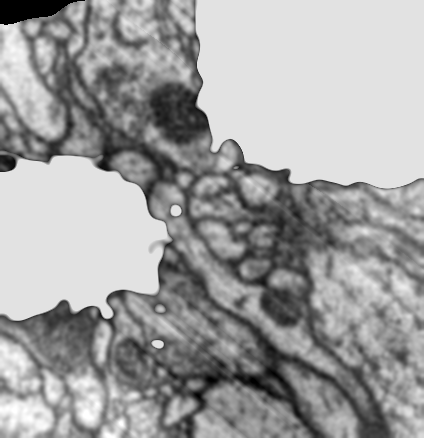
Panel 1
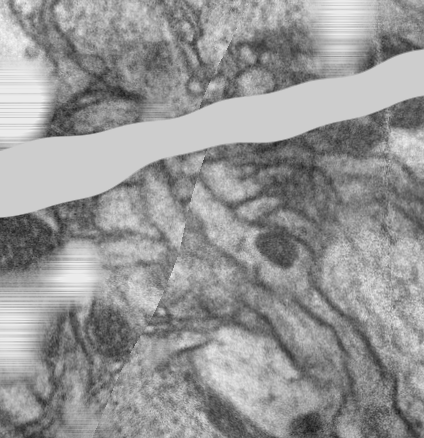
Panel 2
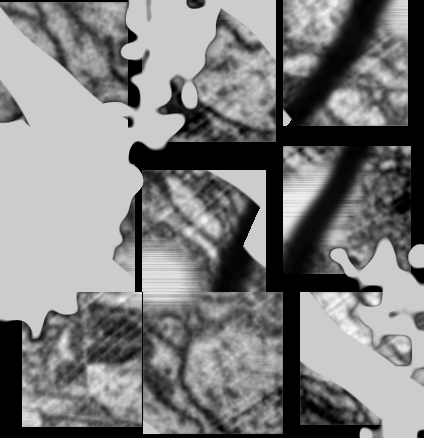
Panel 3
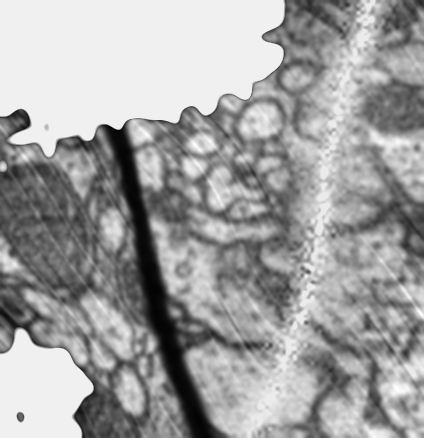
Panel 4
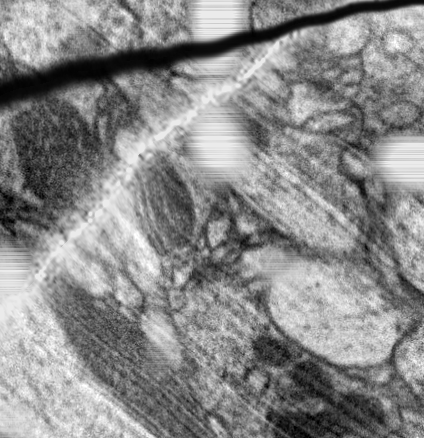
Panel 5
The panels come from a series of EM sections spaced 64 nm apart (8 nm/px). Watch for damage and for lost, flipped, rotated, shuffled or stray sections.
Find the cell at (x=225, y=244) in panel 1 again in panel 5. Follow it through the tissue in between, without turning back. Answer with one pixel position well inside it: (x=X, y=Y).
(x=310, y=100)

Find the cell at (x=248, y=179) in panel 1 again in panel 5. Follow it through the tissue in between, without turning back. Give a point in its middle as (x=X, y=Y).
(x=347, y=36)

